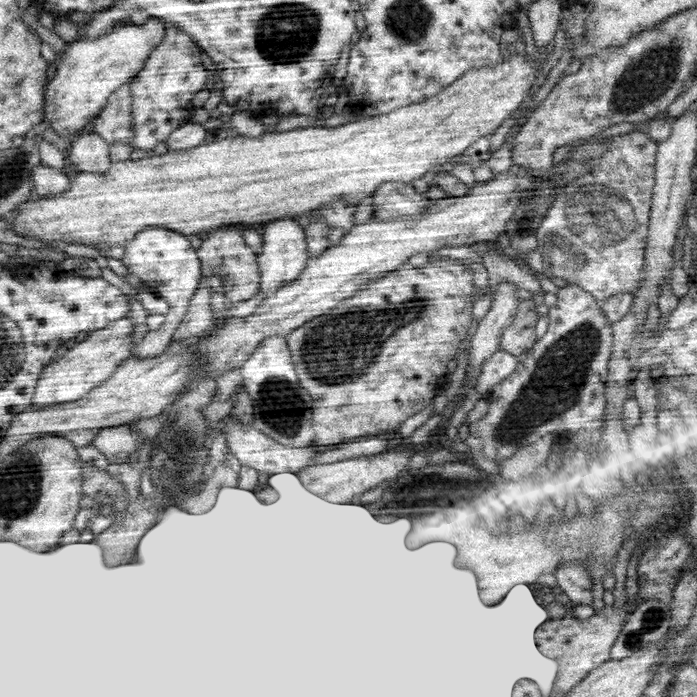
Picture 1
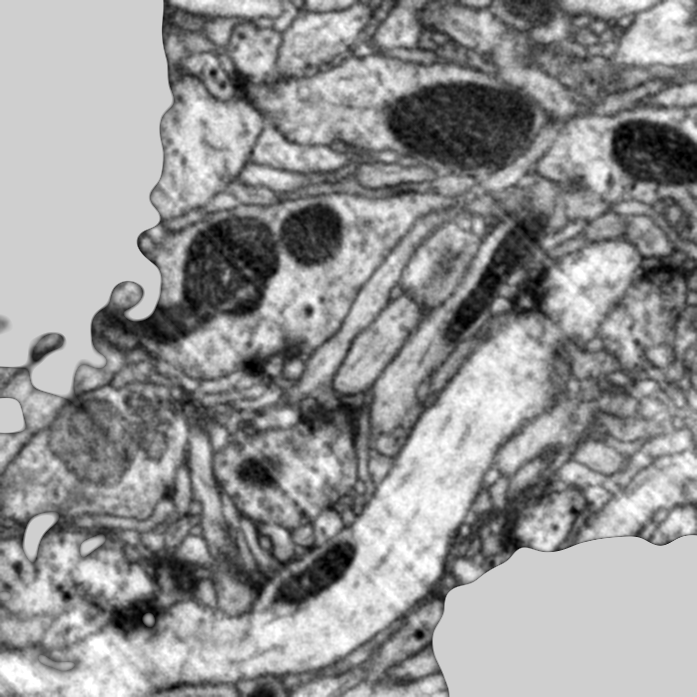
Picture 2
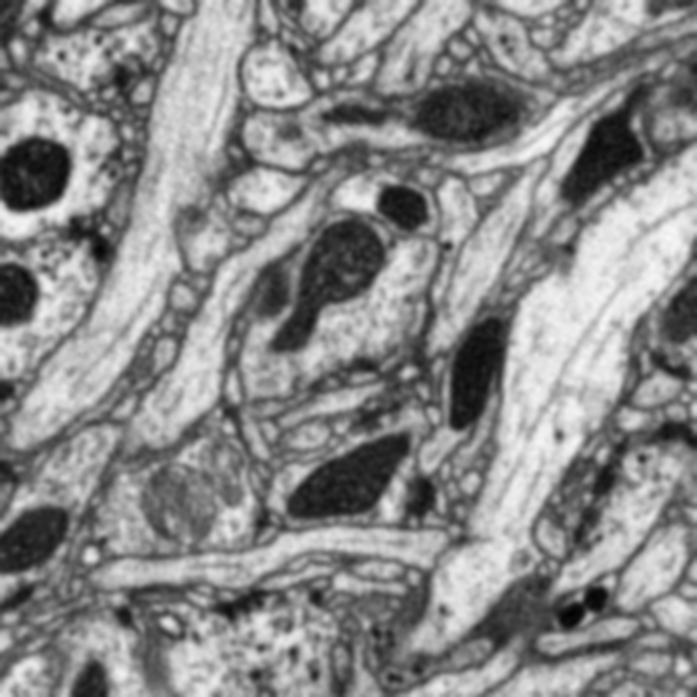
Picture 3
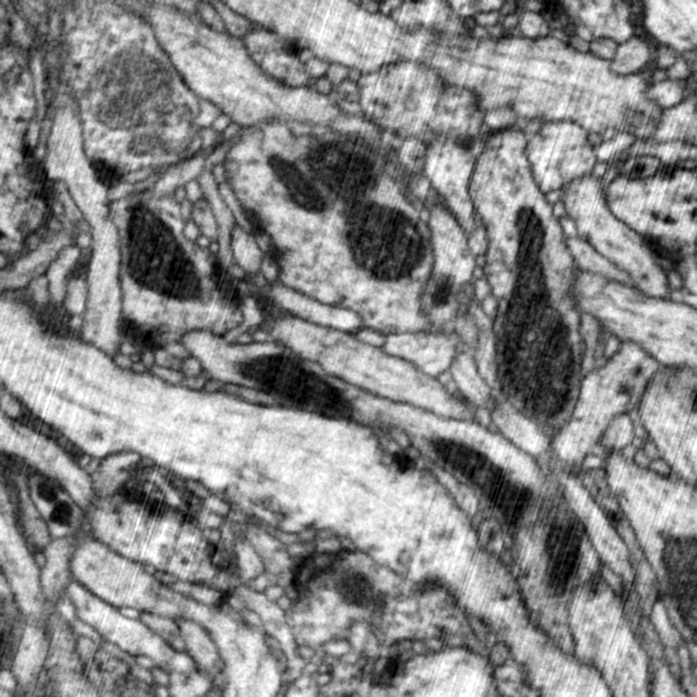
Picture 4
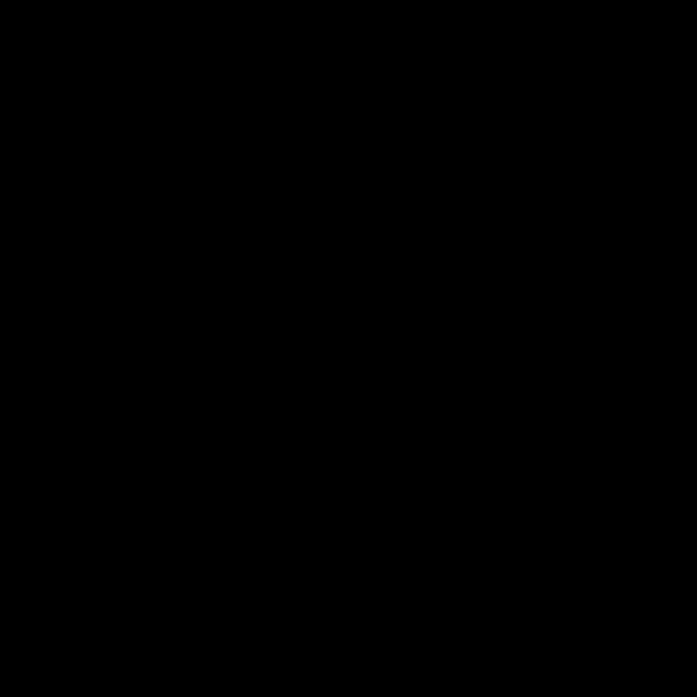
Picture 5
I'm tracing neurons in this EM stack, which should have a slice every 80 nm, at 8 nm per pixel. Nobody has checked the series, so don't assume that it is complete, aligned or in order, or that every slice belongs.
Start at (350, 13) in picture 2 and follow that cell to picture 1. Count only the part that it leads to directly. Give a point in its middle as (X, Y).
(91, 362)

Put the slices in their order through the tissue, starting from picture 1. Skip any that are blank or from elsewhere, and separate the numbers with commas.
1, 3, 4, 2

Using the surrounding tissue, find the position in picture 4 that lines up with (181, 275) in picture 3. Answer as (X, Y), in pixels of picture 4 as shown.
(358, 78)

